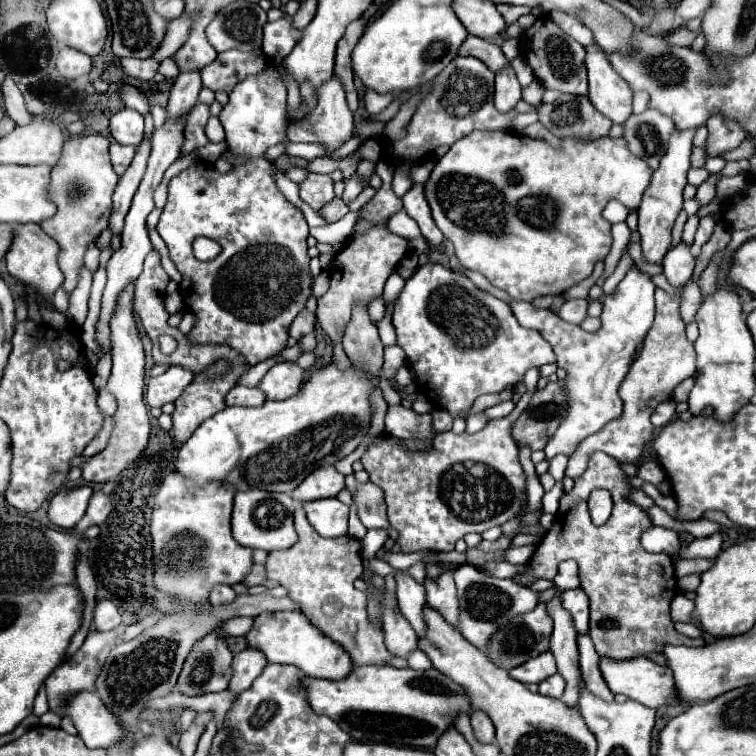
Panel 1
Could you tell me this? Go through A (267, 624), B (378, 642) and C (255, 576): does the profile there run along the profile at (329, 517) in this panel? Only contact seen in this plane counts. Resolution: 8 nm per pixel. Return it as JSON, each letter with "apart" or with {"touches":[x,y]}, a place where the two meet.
{"A":"apart","B":{"touches":[314,528]},"C":"apart"}

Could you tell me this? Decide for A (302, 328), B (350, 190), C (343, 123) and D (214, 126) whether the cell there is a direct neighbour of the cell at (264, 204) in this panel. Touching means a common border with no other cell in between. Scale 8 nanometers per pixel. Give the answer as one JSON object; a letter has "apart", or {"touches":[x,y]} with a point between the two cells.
{"A":{"touches":[293,320]},"B":"apart","C":{"touches":[285,130]},"D":{"touches":[222,128]}}

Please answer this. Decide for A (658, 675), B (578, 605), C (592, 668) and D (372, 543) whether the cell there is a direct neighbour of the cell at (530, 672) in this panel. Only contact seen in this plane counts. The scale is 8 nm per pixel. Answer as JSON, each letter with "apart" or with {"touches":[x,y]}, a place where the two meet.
{"A":"apart","B":"apart","C":"apart","D":"apart"}

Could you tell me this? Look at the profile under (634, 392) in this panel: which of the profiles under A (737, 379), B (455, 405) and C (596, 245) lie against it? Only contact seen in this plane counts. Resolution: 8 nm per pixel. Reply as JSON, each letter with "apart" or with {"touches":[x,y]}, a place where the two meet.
{"A":{"touches":[696,356]},"B":"apart","C":"apart"}

